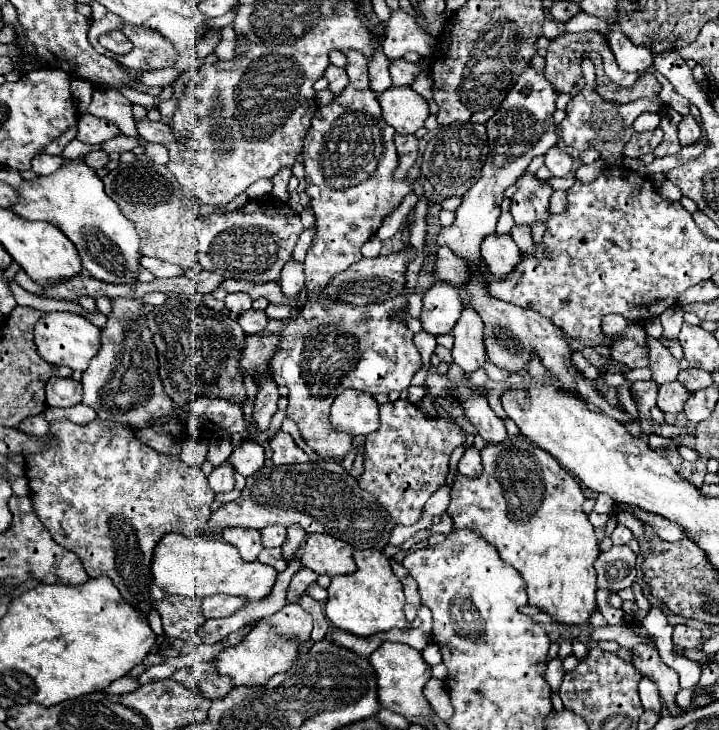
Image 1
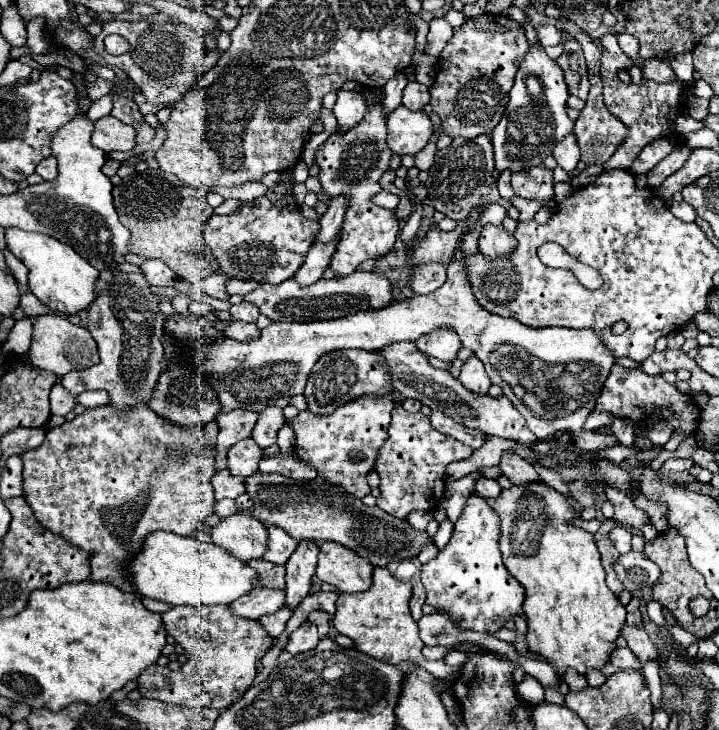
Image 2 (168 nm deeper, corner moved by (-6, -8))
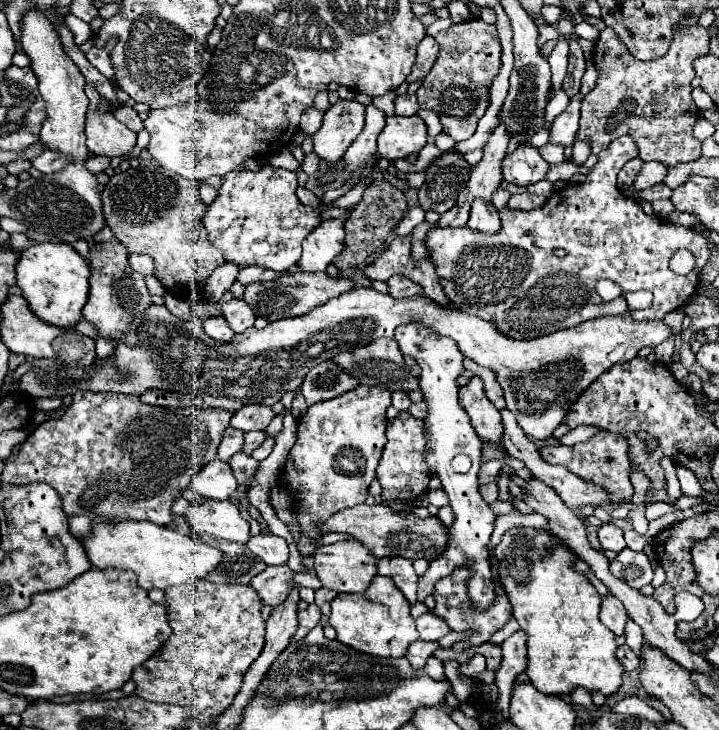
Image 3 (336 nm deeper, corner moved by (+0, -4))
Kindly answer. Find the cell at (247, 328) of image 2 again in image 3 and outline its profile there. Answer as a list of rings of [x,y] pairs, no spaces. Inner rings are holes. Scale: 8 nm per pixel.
[[[211,317],[211,319],[207,319],[205,323],[203,323],[203,327],[205,327],[205,333],[209,335],[209,337],[213,337],[215,341],[219,341],[219,343],[227,343],[227,341],[231,341],[233,339],[233,331],[231,331],[231,327],[227,327],[227,323],[225,323],[225,319],[223,317]]]

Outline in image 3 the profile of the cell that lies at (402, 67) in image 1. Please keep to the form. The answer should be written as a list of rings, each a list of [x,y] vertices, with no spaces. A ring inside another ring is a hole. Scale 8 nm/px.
[[[399,95],[394,100],[395,115],[411,116],[419,111],[417,97],[415,95]]]

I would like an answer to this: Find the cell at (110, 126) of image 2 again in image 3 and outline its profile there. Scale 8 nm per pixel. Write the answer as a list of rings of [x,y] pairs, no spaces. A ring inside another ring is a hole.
[[[86,83],[85,93],[89,97],[89,111],[85,123],[87,149],[93,155],[107,155],[107,157],[127,155],[135,147],[137,135],[131,129],[123,127],[123,123],[119,123],[111,113],[107,115],[95,113],[101,95],[93,85]]]

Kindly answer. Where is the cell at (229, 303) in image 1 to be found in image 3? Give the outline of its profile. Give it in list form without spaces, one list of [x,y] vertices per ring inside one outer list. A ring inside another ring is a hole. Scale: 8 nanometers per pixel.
[[[231,299],[231,301],[223,303],[221,317],[227,321],[227,325],[235,333],[243,333],[245,329],[253,327],[253,321],[255,321],[253,309],[247,303],[243,303],[243,299]]]

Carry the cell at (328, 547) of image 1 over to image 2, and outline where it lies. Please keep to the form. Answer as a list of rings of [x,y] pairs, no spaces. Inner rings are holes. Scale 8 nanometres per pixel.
[[[321,543],[315,575],[325,583],[335,585],[341,593],[367,591],[371,585],[371,571],[373,565],[355,551],[339,543]]]

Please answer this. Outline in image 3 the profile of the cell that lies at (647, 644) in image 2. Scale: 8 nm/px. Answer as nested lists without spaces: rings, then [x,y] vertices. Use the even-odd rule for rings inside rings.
[[[613,595],[601,597],[601,623],[609,627],[615,635],[623,635],[625,623],[627,623],[627,611],[619,599]]]

